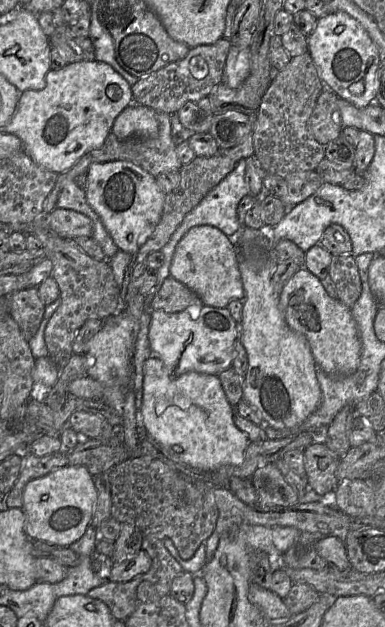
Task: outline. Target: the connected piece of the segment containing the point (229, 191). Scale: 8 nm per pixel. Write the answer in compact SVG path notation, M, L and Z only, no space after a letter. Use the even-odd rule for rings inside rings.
M240 160L234 170L227 175L201 202L193 209L183 220L181 225L172 235L169 242L163 247L161 252L164 256L164 262L162 267L156 272L157 285L155 287L155 294L161 288L163 282L170 277L170 267L175 254L175 249L180 240L186 235L186 233L193 227L210 225L221 230L236 246L236 234L242 228L242 225L238 221L237 207L240 200L249 195L248 188L245 183L245 171L247 167L247 160Z

